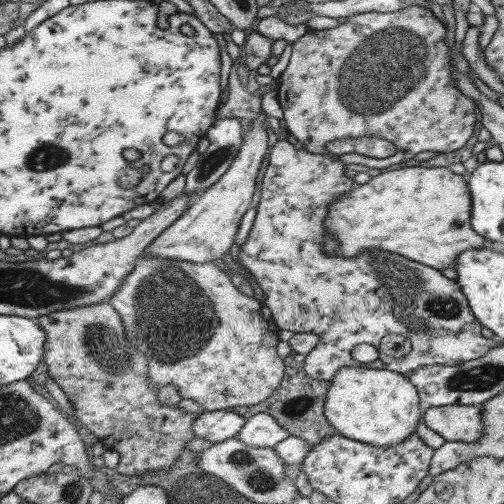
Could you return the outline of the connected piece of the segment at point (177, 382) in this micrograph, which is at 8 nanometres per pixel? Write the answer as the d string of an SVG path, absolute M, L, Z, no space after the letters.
M153 254L143 255L138 260L138 266L135 267L135 270L131 272L126 282L123 283L123 287L119 287L119 292L115 293L108 300L108 303L114 305L118 309L119 314L121 314L127 328L128 340L137 345L137 348L147 356L151 368L151 384L155 384L159 391L169 386L169 384L173 384L173 386L177 386L177 391L183 400L195 401L203 407L204 411L219 411L235 406L245 406L251 409L269 400L278 391L278 388L282 386L283 379L286 376L286 363L284 358L279 356L277 346L279 346L283 333L275 322L271 309L265 302L261 303L257 298L243 294L233 284L233 280L211 262L195 264L195 262L185 262L183 260L163 260L163 258L157 258Z

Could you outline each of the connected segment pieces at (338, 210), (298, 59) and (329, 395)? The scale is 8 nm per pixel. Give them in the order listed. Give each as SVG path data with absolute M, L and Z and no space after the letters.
M407 166L386 171L371 177L364 184L355 184L347 196L339 196L335 204L329 204L323 218L323 228L337 242L339 256L363 254L367 250L385 250L401 254L416 263L435 270L455 268L455 257L461 251L484 247L485 239L471 230L471 197L463 178L447 167Z
M405 6L399 8L395 12L364 12L363 14L355 14L353 16L345 17L339 21L336 27L329 29L310 29L300 30L295 42L293 42L293 50L290 62L284 72L279 76L280 84L277 88L277 100L283 110L284 119L287 126L287 131L291 133L299 143L302 144L307 152L313 154L322 154L325 152L325 144L332 140L339 140L357 136L373 136L375 138L385 138L385 140L395 145L395 154L387 156L387 158L369 158L355 156L353 153L339 154L337 160L341 160L343 164L362 164L369 168L385 168L390 164L397 164L413 158L417 152L451 152L461 148L471 134L473 134L474 115L473 108L474 102L461 92L460 87L451 80L451 73L454 68L451 68L452 61L449 58L448 49L445 44L445 27L433 16L431 10L421 8L421 6Z
M346 366L331 379L330 390L326 392L325 418L335 433L349 440L372 447L391 447L402 443L407 436L415 432L417 421L423 415L418 404L415 387L409 382L407 376L385 369L367 368L366 366Z

